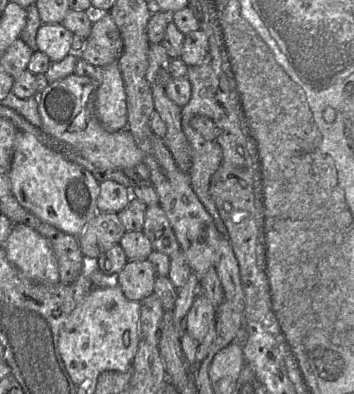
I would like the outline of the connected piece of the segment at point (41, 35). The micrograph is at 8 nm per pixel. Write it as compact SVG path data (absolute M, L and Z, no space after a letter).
M44 23L36 35L38 50L46 54L51 62L60 61L72 52L73 36L60 23Z

